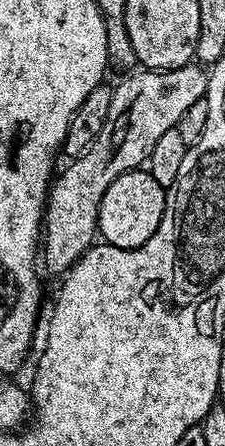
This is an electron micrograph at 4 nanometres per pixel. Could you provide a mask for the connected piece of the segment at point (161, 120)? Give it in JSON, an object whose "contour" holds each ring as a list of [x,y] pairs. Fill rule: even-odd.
{"contour":[[[191,63],[179,69],[134,71],[123,76],[119,85],[113,86],[114,94],[108,107],[108,119],[104,119],[104,127],[100,130],[100,135],[96,135],[96,143],[92,143],[92,147],[84,156],[73,158],[69,162],[70,166],[53,178],[46,199],[40,238],[40,261],[44,269],[62,275],[82,258],[98,233],[98,208],[104,199],[104,191],[108,191],[108,187],[112,187],[112,183],[120,175],[149,162],[152,147],[156,147],[157,141],[164,136],[164,131],[177,129],[180,115],[184,115],[184,111],[188,111],[192,103],[205,98],[207,80],[207,70],[201,64]]]}

